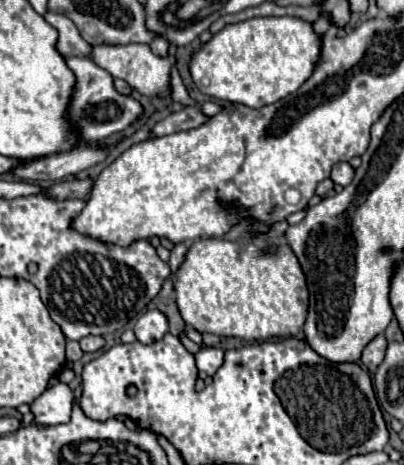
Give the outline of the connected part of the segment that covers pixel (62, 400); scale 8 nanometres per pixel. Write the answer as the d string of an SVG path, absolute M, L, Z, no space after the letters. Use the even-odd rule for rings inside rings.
M56 384L48 388L42 396L32 402L32 412L36 414L36 424L54 426L68 424L74 408L74 394L66 384Z

